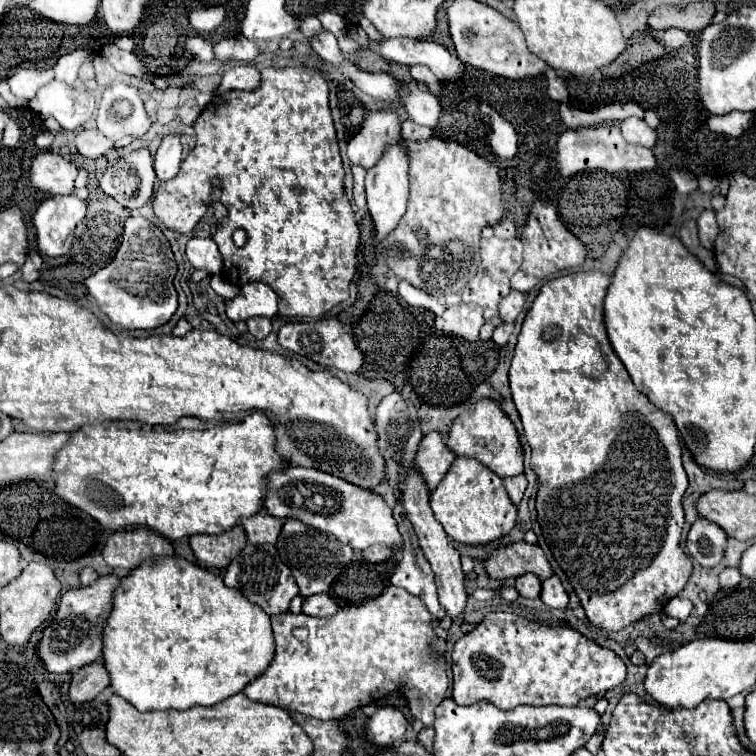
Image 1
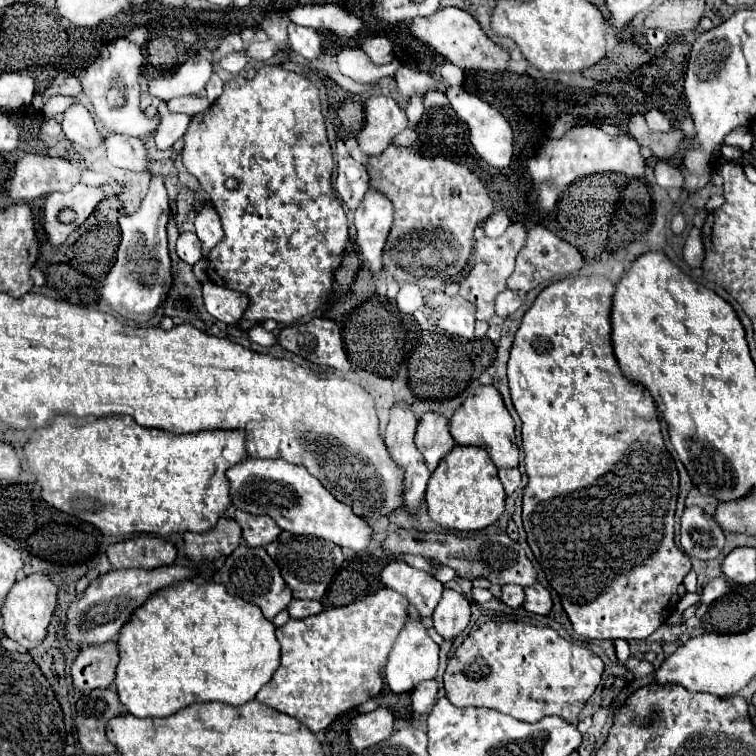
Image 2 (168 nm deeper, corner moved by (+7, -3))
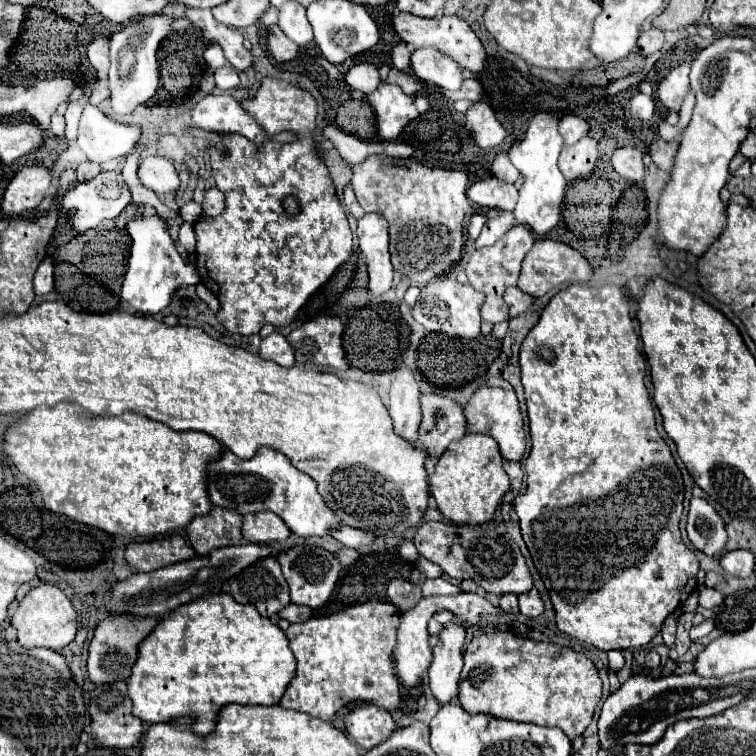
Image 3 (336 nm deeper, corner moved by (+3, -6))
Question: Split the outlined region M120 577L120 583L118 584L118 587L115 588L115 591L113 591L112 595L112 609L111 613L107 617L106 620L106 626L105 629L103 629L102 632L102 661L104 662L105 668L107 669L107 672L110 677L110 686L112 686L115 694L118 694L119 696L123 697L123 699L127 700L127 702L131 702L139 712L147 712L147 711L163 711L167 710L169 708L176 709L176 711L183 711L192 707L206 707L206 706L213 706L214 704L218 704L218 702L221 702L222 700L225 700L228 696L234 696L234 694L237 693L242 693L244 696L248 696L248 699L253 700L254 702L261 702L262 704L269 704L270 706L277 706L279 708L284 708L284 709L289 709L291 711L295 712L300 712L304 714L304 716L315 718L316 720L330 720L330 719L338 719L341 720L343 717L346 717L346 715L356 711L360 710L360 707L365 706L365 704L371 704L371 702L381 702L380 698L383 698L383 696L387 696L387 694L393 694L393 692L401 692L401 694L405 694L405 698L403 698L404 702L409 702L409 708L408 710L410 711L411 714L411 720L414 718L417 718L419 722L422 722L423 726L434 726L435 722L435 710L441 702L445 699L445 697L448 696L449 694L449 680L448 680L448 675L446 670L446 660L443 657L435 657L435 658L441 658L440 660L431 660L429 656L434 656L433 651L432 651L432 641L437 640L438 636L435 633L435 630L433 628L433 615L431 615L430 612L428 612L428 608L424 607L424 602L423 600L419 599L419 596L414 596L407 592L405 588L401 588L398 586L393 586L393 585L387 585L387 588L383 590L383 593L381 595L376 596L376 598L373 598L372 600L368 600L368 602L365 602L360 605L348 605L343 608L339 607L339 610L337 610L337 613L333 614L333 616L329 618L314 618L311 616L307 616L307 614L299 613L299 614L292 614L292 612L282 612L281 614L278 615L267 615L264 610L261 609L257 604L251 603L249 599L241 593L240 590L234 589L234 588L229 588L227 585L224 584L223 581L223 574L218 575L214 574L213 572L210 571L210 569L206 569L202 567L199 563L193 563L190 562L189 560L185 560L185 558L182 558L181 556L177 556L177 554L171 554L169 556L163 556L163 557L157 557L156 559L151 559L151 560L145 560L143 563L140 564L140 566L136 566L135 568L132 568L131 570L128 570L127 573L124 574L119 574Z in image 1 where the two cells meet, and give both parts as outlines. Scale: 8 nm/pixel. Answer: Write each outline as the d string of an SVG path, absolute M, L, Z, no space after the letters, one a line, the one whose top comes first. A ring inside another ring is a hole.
M177 554L145 560L127 573L119 574L120 583L112 595L112 609L107 617L105 629L102 632L102 661L110 677L110 686L115 694L131 702L139 712L163 711L169 708L183 711L192 707L206 707L218 704L228 696L242 693L246 684L265 671L274 655L274 635L270 622L270 615L257 604L251 603L240 590L229 588L224 584L223 574L218 575L202 567L199 563L185 560Z
M387 585L387 588L385 588L385 590L383 590L383 593L381 593L381 595L376 596L376 598L373 598L372 600L368 600L368 602L365 602L363 604L360 605L348 605L345 606L343 608L339 607L339 610L337 610L337 613L333 614L333 616L329 617L329 618L314 618L311 616L307 616L307 614L303 614L303 613L299 613L299 614L292 614L292 612L282 612L281 614L278 615L270 615L270 622L271 622L271 627L272 627L272 631L273 631L273 635L274 635L274 655L272 657L271 663L269 664L269 666L267 666L267 668L265 668L265 671L261 673L261 675L257 676L256 678L254 678L254 680L251 680L250 683L246 684L245 688L243 688L242 690L242 694L244 696L248 696L248 699L253 700L254 702L261 702L262 704L269 704L270 706L277 706L279 708L284 708L284 709L289 709L291 711L295 711L295 712L300 712L302 714L304 714L304 716L307 717L311 717L311 718L315 718L316 720L330 720L330 719L338 719L341 720L343 717L346 717L346 715L356 711L356 710L360 710L360 707L365 706L365 704L371 704L371 702L381 702L380 698L383 698L383 696L387 696L387 694L393 694L393 692L401 692L401 694L405 694L405 698L403 698L404 702L409 702L409 708L408 710L410 711L411 714L411 720L414 718L417 718L417 720L419 720L419 722L422 722L423 726L434 726L434 722L435 722L435 710L437 708L437 706L439 706L439 704L441 704L441 702L443 702L443 700L445 699L445 697L448 696L449 694L449 680L448 680L448 675L446 670L446 660L443 657L435 657L435 658L441 658L440 660L431 660L431 658L429 658L429 656L434 656L433 651L432 651L432 641L437 640L438 636L435 633L435 630L433 628L433 615L431 615L430 612L428 612L428 608L424 607L424 602L423 600L419 599L419 596L414 596L412 594L410 594L409 592L407 592L407 590L405 590L405 588L401 588L398 586L393 586L393 585Z

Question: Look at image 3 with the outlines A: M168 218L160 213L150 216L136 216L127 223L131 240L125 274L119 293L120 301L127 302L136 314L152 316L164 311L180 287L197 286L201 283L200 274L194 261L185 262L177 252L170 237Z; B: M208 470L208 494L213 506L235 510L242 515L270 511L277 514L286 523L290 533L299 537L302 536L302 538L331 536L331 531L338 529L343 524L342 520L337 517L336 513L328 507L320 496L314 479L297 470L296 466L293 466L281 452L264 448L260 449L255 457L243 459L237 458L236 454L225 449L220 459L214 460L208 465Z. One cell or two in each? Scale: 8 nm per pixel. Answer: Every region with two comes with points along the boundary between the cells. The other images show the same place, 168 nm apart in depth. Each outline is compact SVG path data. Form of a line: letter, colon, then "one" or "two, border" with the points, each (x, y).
A: one
B: one

